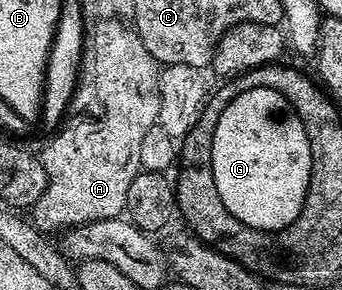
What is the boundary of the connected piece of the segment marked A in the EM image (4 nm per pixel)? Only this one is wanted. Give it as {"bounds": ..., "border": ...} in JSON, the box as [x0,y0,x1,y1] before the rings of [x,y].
{"bounds":[30,17,161,232],"border":[[[107,17],[93,30],[91,27],[82,58],[82,73],[66,111],[68,119],[42,150],[48,183],[46,192],[42,192],[35,206],[31,207],[30,218],[43,232],[63,232],[70,226],[121,217],[128,204],[130,184],[134,184],[134,176],[141,173],[142,140],[146,132],[157,125],[160,116],[161,67],[152,59],[150,52],[146,52],[146,44],[142,44],[140,35],[131,25],[123,26],[119,17]]]}

